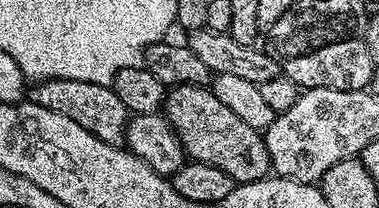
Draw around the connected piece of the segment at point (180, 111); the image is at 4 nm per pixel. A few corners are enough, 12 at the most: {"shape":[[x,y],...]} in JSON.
{"shape":[[175,84],[164,115],[187,157],[238,184],[266,179],[271,149],[201,84]]}

